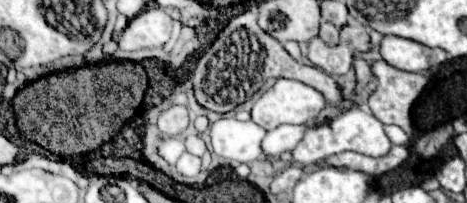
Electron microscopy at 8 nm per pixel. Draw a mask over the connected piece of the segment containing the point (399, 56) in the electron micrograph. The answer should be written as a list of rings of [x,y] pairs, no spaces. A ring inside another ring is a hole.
[[[384,35],[380,43],[380,53],[388,65],[412,73],[428,71],[448,59],[448,53],[444,49],[432,49],[396,35]]]

